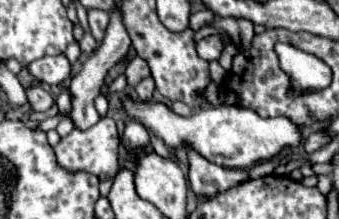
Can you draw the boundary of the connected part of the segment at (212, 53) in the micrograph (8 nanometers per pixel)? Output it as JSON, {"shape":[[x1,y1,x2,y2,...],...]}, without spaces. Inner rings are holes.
{"shape":[[212,34,212,36,208,36,208,38,204,38,204,40,200,40,196,44,198,56,204,58,204,60,208,60,208,62,210,60,218,60,220,54,222,54,222,50,224,50,224,38,220,34]]}

